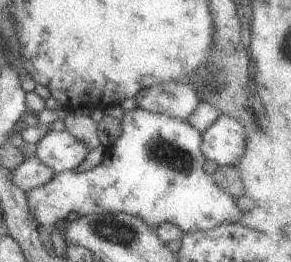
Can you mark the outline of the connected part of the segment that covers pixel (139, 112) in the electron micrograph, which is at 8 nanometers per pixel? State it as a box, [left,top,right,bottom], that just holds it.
[24,107,249,233]

